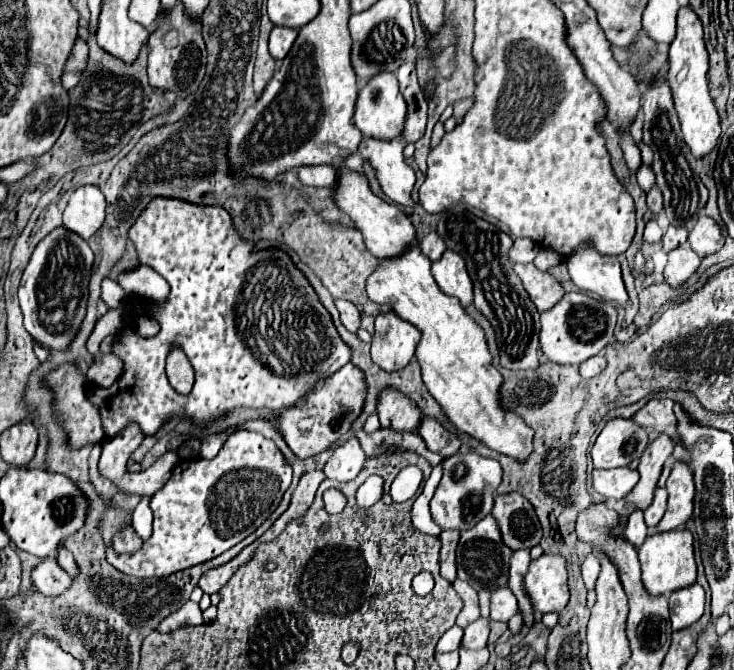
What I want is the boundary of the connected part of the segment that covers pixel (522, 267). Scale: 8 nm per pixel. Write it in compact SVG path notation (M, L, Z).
M515 264L513 270L521 278L523 288L539 312L549 310L555 306L555 302L559 302L559 298L563 298L565 290L549 272L537 270L533 264Z

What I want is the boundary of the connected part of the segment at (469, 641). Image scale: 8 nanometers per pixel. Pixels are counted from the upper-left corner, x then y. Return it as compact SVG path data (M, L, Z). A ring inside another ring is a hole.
M479 618L477 622L465 626L459 648L465 648L465 650L481 650L481 648L487 648L487 638L489 638L487 618Z

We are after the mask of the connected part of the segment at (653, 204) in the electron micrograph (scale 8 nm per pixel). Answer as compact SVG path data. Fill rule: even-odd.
M657 188L647 194L647 206L649 206L649 210L651 210L655 216L661 214L661 210L663 210L663 198L661 198L661 192L659 192Z

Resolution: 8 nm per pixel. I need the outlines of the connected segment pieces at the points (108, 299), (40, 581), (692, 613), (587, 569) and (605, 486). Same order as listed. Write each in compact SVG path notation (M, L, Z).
M103 278L103 282L101 282L101 298L105 300L105 304L109 308L117 308L117 306L121 306L121 302L125 298L125 292L117 286L115 280Z
M47 558L43 560L35 570L33 570L33 586L37 592L45 594L45 596L61 596L63 592L67 592L73 584L71 576L59 568L55 558Z
M699 584L675 590L669 596L669 612L673 630L683 630L695 624L705 610L705 590Z
M595 554L585 556L585 560L583 560L583 564L581 564L581 574L583 574L583 582L585 582L585 586L587 586L589 590L595 586L595 580L597 580L597 576L599 576L599 570L601 570L599 558L597 558Z
M611 468L611 470L593 470L593 488L603 494L609 502L621 502L639 482L639 472L631 468Z

